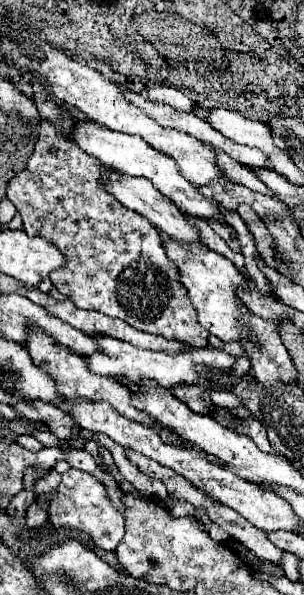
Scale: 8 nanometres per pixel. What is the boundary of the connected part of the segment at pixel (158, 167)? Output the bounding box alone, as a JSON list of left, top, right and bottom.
[70,118,270,292]

